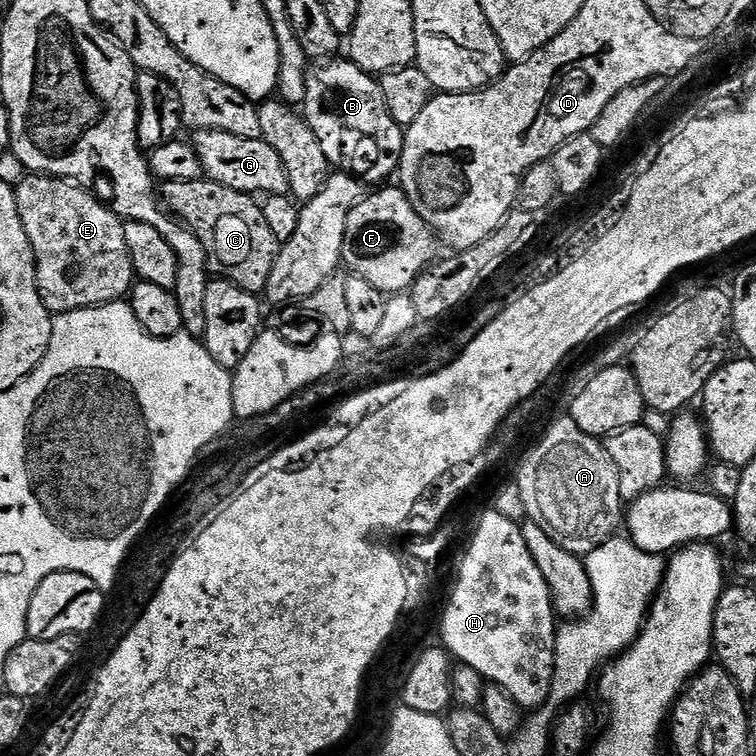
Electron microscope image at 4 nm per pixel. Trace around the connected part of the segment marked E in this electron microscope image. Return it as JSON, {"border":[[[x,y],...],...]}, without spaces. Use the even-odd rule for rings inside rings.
{"border":[[[28,174],[25,177],[21,184],[17,183],[15,185],[18,214],[22,218],[22,226],[30,238],[30,246],[34,250],[34,258],[36,259],[36,289],[40,291],[42,302],[47,306],[49,313],[73,312],[79,308],[96,308],[99,304],[115,304],[123,301],[131,293],[134,283],[132,259],[130,258],[130,250],[126,246],[126,234],[124,233],[125,221],[117,216],[107,203],[99,204],[86,189],[75,188],[72,185],[75,183],[69,182],[67,179],[53,178],[43,174]]]}

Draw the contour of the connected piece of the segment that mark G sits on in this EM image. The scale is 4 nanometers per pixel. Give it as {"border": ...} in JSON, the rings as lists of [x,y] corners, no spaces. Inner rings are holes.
{"border":[[[218,130],[196,132],[194,138],[196,138],[194,147],[203,168],[203,175],[207,179],[213,180],[215,184],[249,194],[264,191],[269,196],[289,195],[283,158],[278,150],[268,145],[266,141],[261,138],[247,140]]]}

